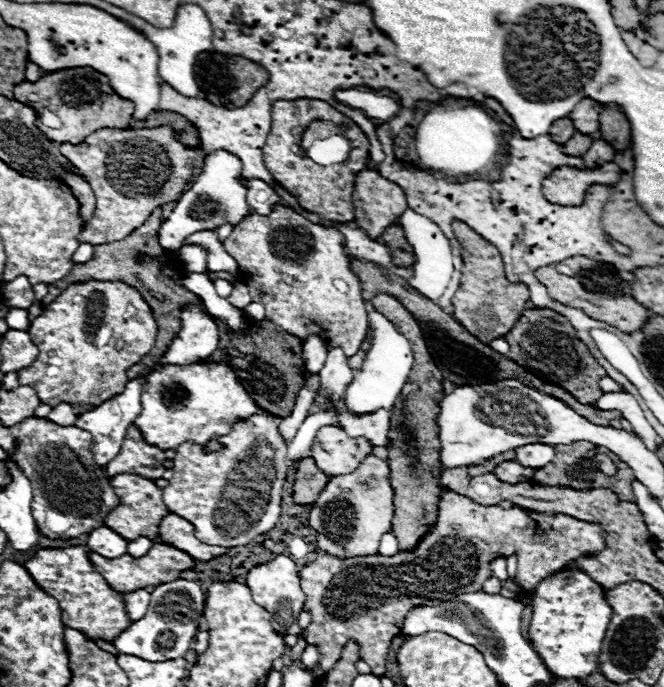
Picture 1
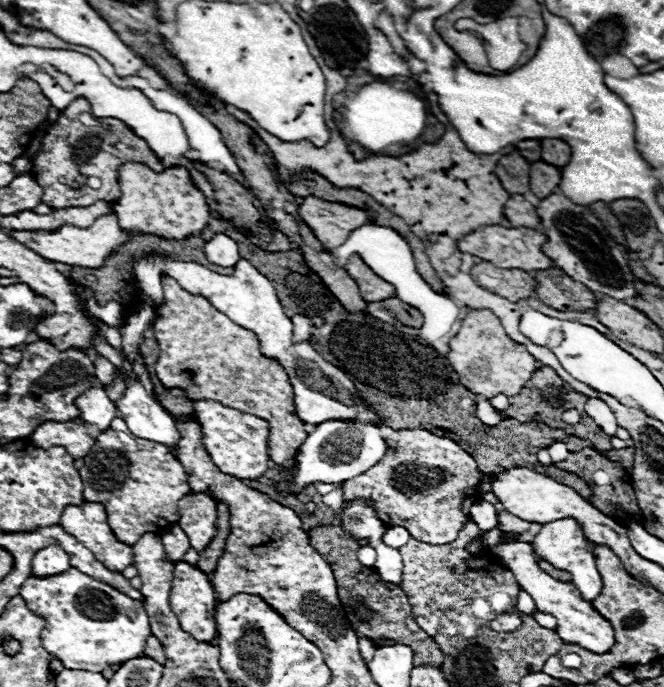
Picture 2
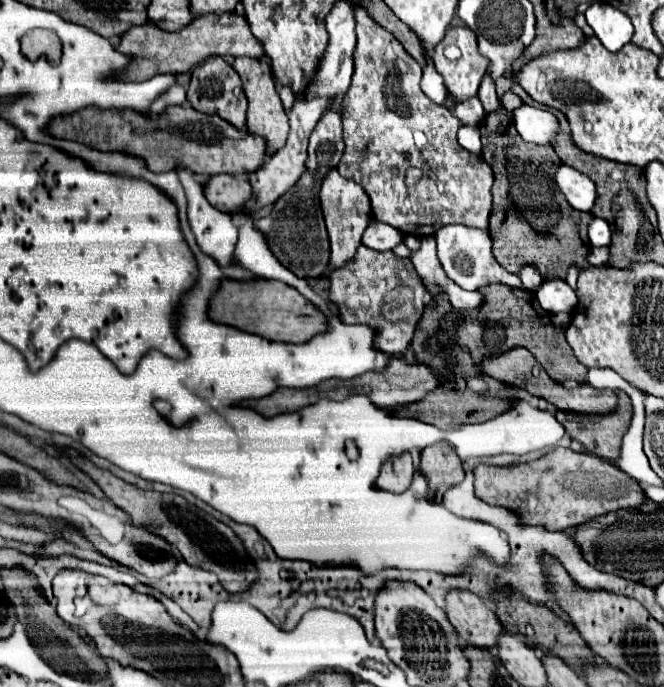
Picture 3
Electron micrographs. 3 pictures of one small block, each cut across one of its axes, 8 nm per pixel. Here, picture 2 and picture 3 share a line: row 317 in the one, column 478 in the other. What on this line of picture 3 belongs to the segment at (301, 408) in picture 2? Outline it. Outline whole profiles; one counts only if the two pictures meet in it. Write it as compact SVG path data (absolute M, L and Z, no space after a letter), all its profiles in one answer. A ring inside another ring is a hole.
M448 224L442 230L436 232L438 242L438 258L444 266L450 280L454 280L464 290L478 290L480 286L502 282L506 286L518 286L524 288L520 278L516 274L506 272L492 256L492 240L488 236L488 230L482 228L470 228L464 224Z

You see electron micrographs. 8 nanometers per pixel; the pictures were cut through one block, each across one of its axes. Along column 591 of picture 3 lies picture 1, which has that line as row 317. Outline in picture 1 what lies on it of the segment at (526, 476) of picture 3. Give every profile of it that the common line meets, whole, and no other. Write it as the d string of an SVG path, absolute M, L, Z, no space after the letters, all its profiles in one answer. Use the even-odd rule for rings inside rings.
M454 220L452 230L458 242L462 244L462 260L464 260L460 290L452 298L452 306L454 306L452 316L480 342L490 344L492 340L502 338L512 330L512 326L518 322L520 314L524 312L530 294L524 284L512 284L504 278L504 264L496 246L486 242L472 228L464 226L464 222Z

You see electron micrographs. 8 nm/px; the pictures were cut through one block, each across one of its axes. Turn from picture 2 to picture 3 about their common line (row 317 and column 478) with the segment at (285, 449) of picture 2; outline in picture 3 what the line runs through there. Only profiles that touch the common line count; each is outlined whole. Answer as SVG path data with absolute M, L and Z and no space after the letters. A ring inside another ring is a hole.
M354 4L354 18L356 18L356 36L358 36L358 44L356 44L356 50L354 50L354 76L352 76L352 86L350 90L344 94L344 98L340 100L340 116L342 116L342 122L344 122L344 154L342 154L342 162L338 164L338 172L348 178L348 180L354 180L356 184L360 184L364 188L364 192L370 196L370 202L372 202L372 214L376 220L380 222L386 222L394 228L398 228L400 232L404 234L414 234L414 236L434 236L442 226L446 224L466 224L466 226L474 226L474 228L488 228L488 216L490 216L490 210L492 210L492 194L490 194L490 188L492 188L492 172L490 172L490 166L484 162L482 156L478 154L472 154L468 150L464 150L458 140L456 140L456 132L460 128L460 120L456 116L452 116L452 112L444 106L438 106L434 104L420 88L420 80L422 80L422 68L420 64L404 50L404 46L390 34L386 32L386 28L382 28L380 24L376 24L368 12L362 8L362 6L356 6ZM410 166L416 166L416 168L422 168L422 186L416 186L416 188L406 188L404 186L404 172L406 168Z

